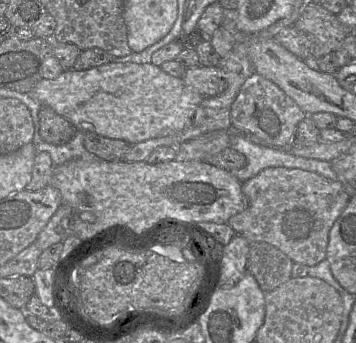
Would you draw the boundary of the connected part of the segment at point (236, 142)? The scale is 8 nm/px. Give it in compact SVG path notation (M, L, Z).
M233 132L230 147L246 157L246 165L243 168L229 171L242 183L270 167L302 169L317 173L331 181L339 181L331 162L297 157L286 149L259 145L238 132Z

